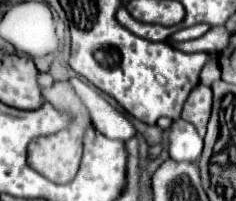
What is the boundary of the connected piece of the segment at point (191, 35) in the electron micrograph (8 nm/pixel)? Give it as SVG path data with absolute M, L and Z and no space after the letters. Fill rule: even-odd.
M196 24L196 26L190 26L190 28L184 28L180 32L174 32L170 36L172 42L186 42L186 40L194 40L194 38L200 38L204 32L208 32L210 26L208 24Z

